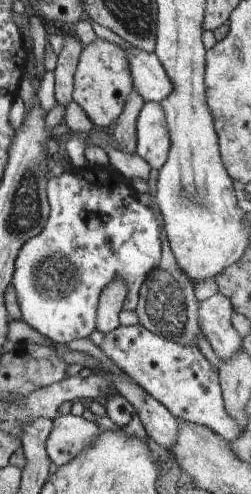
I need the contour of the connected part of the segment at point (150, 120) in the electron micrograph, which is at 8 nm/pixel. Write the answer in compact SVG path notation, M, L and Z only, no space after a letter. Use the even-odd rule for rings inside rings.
M145 102L136 120L136 154L151 168L161 169L168 160L171 140L161 103Z

